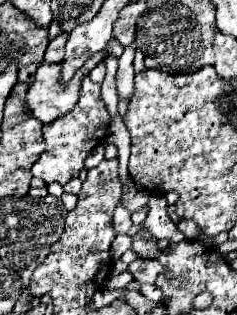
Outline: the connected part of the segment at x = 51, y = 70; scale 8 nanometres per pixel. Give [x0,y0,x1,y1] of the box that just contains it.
[27,52,105,124]

